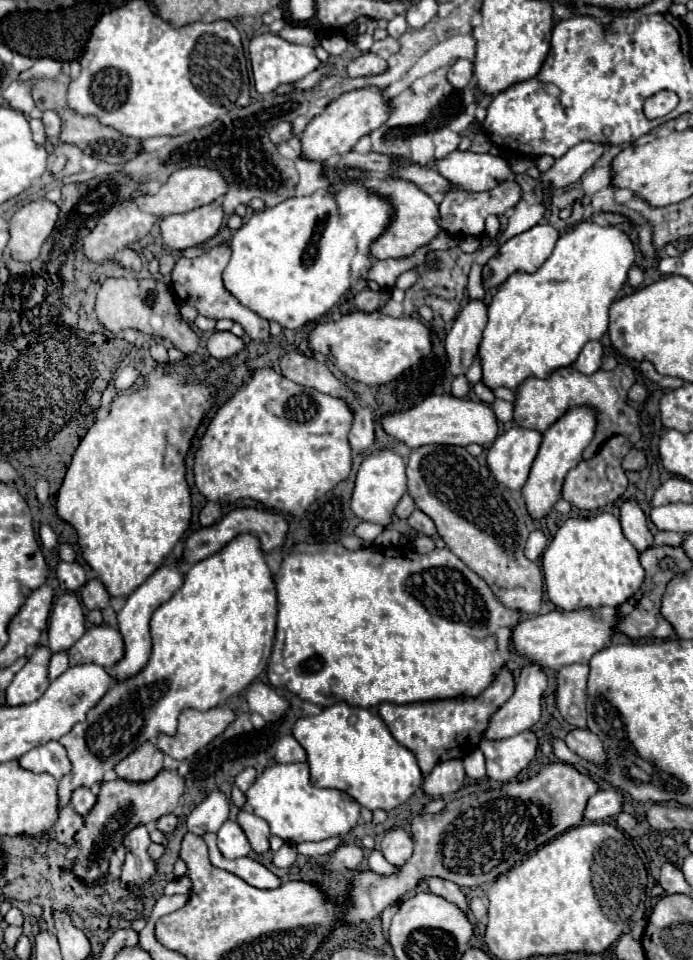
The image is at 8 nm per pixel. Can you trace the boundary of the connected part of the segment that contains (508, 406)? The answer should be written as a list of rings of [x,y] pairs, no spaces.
[[[496,399],[496,401],[492,403],[492,409],[494,409],[498,421],[502,421],[502,423],[512,421],[512,415],[514,415],[514,405],[512,405],[512,403],[502,401],[502,399]]]

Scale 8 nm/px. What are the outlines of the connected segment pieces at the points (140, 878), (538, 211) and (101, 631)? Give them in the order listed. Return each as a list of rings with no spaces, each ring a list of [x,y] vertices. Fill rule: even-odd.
[[[136,827],[128,833],[128,837],[124,837],[124,847],[128,853],[120,877],[122,887],[142,887],[156,875],[156,863],[148,853],[150,843],[152,841],[146,827]]]
[[[536,189],[536,203],[532,207],[526,205],[526,201],[520,201],[510,219],[508,219],[508,229],[504,231],[504,237],[500,239],[500,243],[504,243],[506,239],[522,233],[522,231],[528,231],[530,227],[538,225],[542,221],[542,215],[544,215],[544,205],[542,205],[542,191]]]
[[[108,625],[90,627],[80,641],[68,651],[70,665],[96,663],[104,669],[112,669],[124,657],[124,639],[122,633]]]

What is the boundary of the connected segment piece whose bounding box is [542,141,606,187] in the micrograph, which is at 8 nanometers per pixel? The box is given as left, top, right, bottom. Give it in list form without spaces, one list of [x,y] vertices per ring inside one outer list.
[[[582,141],[568,149],[566,155],[554,161],[554,165],[542,173],[542,181],[550,181],[554,187],[566,187],[570,183],[576,183],[584,171],[588,171],[604,153],[606,145]]]

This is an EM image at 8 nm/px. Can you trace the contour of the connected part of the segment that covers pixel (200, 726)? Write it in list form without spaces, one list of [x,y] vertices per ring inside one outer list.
[[[214,707],[210,711],[186,709],[178,717],[178,733],[174,737],[160,735],[156,745],[166,755],[184,761],[222,735],[234,723],[234,719],[236,713],[228,707]]]

